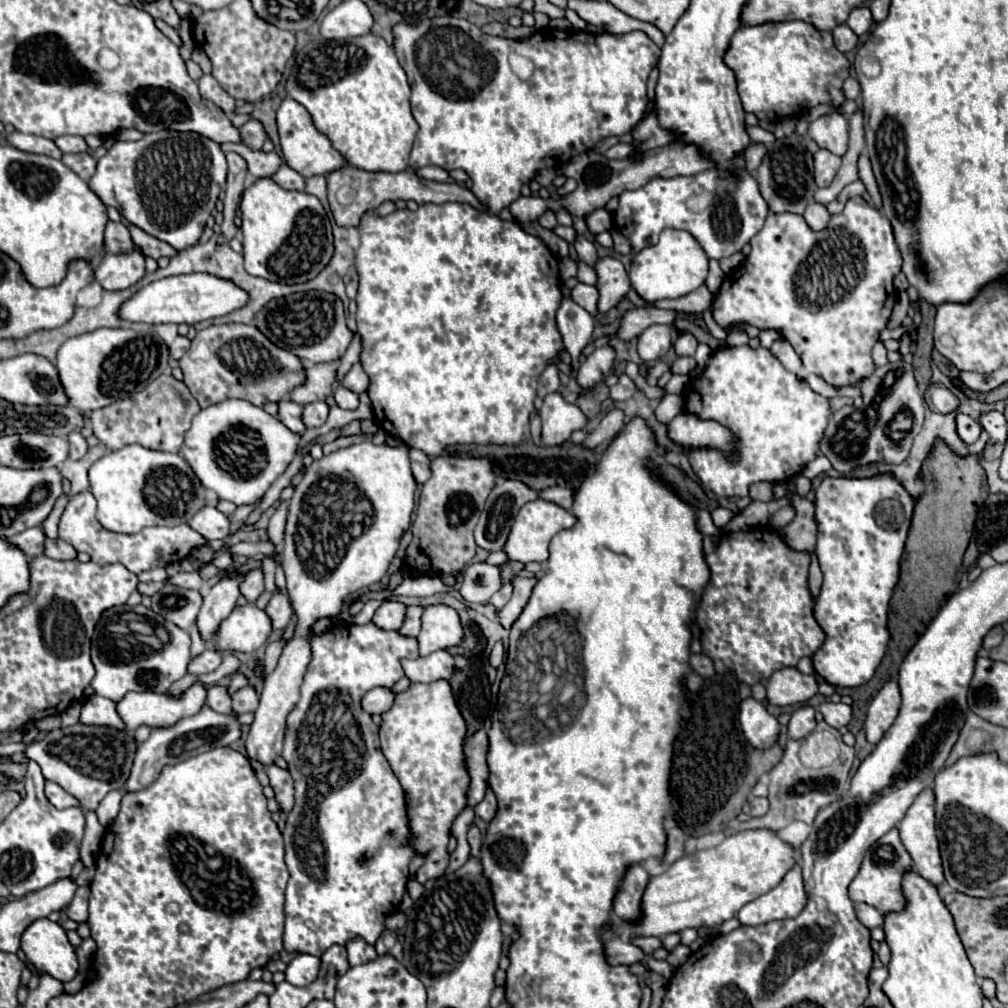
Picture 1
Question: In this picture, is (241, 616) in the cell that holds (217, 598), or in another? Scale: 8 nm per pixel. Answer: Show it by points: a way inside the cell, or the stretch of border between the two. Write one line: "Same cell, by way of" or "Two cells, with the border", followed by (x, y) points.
Two cells, with the border (211, 642), (211, 639), (215, 637), (216, 630), (219, 630), (220, 622), (223, 622), (224, 618), (227, 618), (237, 605)

